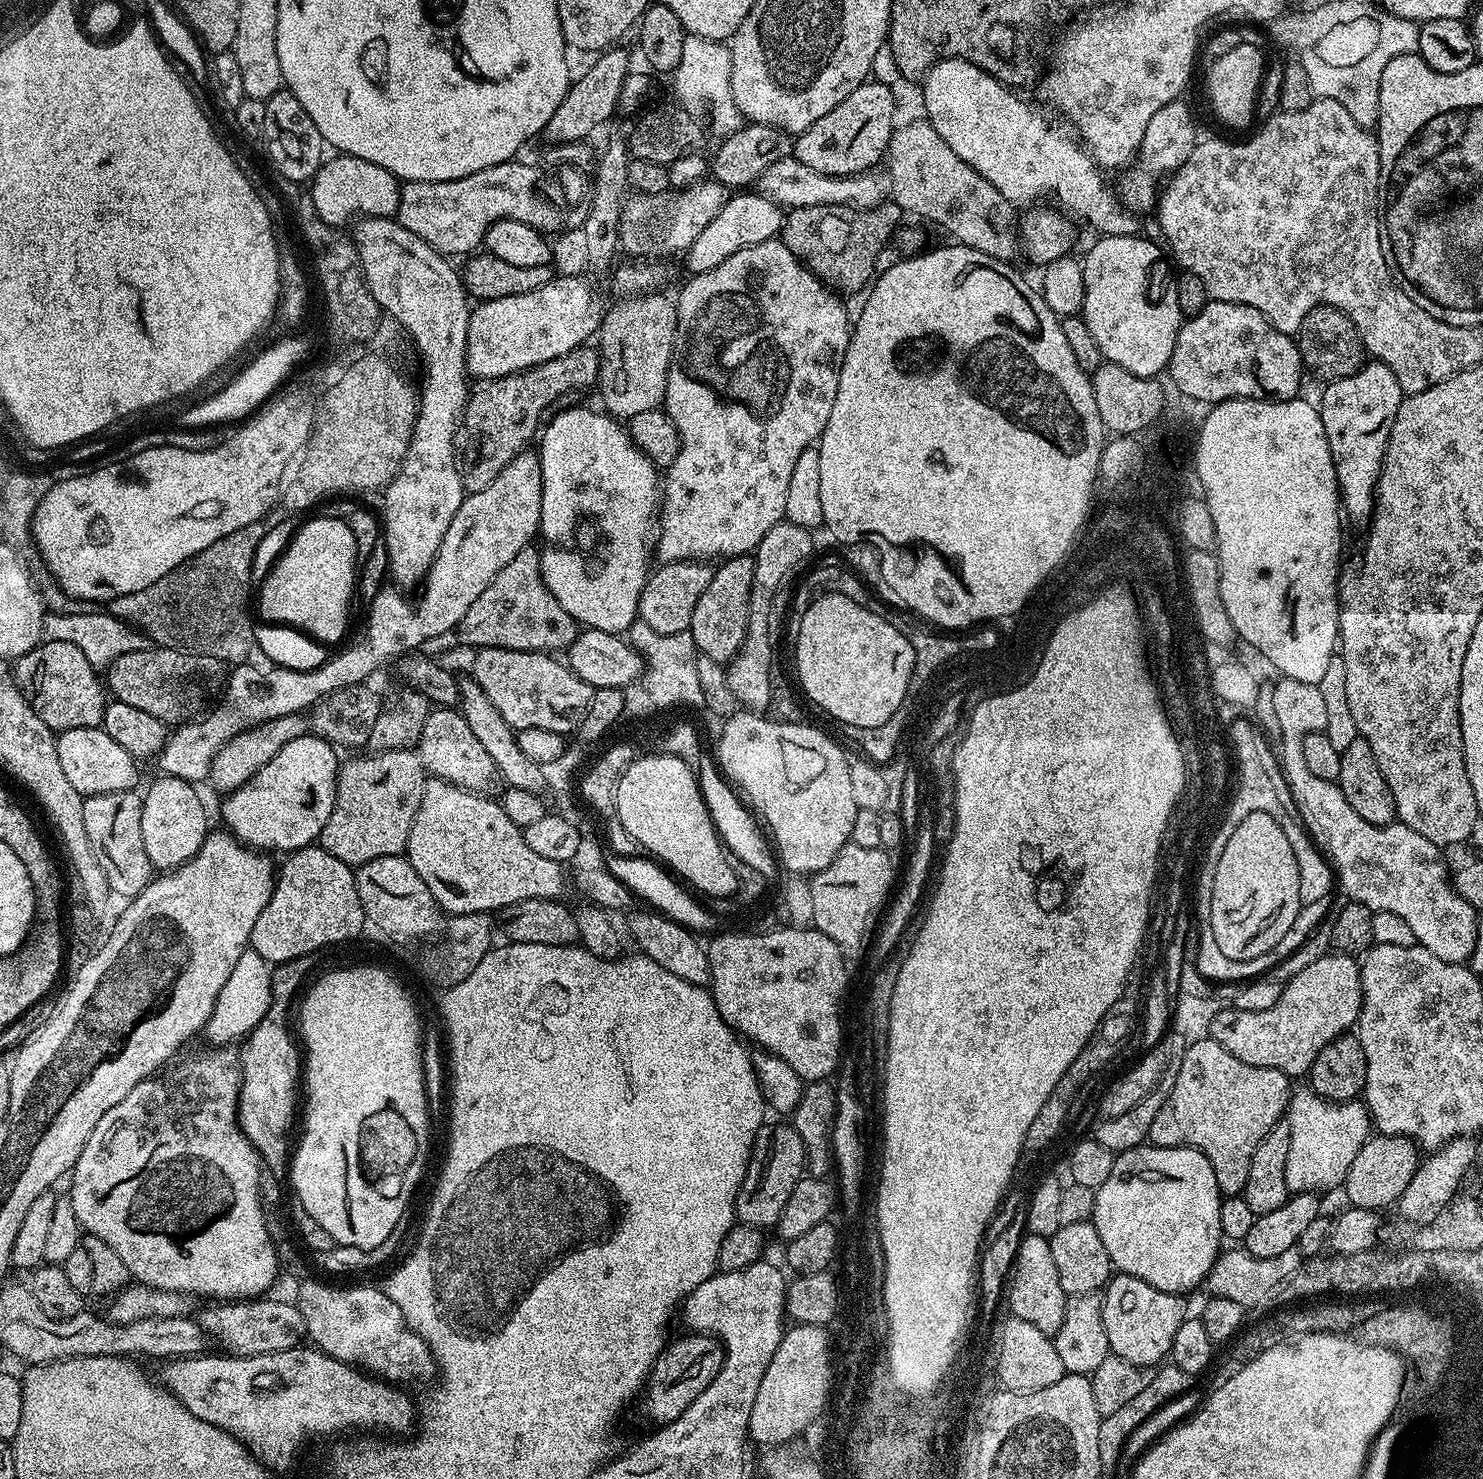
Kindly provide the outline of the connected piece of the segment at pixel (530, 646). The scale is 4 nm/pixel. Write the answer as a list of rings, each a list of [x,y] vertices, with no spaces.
[[[529,546],[518,550],[515,558],[498,573],[494,582],[490,582],[490,586],[486,586],[486,590],[482,590],[482,594],[478,594],[474,606],[470,606],[470,610],[466,610],[464,620],[458,629],[458,635],[460,635],[462,643],[476,644],[477,649],[513,648],[523,652],[560,654],[576,643],[578,625],[573,616],[566,614],[566,610],[562,610],[562,606],[558,606],[558,598],[554,598],[554,594],[550,594],[550,590],[542,578],[539,551],[535,547]]]

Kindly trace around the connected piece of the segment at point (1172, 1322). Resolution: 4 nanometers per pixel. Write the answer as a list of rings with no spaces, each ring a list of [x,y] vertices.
[[[1123,1274],[1113,1275],[1102,1295],[1102,1326],[1106,1326],[1111,1355],[1131,1364],[1159,1365],[1171,1353],[1174,1334],[1178,1334],[1178,1326],[1186,1319],[1185,1297],[1163,1292],[1150,1286],[1150,1282],[1142,1282],[1142,1278]]]

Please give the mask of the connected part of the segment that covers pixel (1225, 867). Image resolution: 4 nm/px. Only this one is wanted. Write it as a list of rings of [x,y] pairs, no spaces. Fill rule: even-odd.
[[[1246,814],[1234,831],[1224,837],[1222,858],[1218,858],[1215,866],[1212,878],[1212,924],[1216,924],[1216,940],[1220,940],[1220,948],[1224,948],[1228,956],[1256,956],[1256,952],[1272,948],[1272,944],[1284,936],[1284,928],[1292,924],[1292,916],[1302,916],[1302,905],[1298,898],[1298,862],[1294,862],[1294,850],[1290,850],[1290,842],[1286,842],[1282,826],[1278,826],[1270,814]]]

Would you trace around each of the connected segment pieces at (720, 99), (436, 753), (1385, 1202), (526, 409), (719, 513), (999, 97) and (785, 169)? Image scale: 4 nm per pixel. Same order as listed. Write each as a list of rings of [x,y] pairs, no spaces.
[[[691,34],[685,35],[684,41],[682,42],[682,62],[678,62],[678,66],[676,67],[674,73],[674,79],[676,79],[676,96],[675,99],[678,101],[681,108],[685,108],[687,112],[693,114],[701,114],[700,112],[705,112],[708,115],[708,124],[707,127],[710,129],[712,127],[712,132],[716,135],[716,138],[723,138],[729,136],[730,134],[734,134],[738,131],[739,128],[743,128],[746,121],[744,119],[744,115],[736,109],[736,103],[734,102],[734,98],[732,97],[732,87],[730,86],[730,74],[732,73],[732,49],[729,47],[727,43],[717,42],[715,40],[707,40],[706,38],[702,38],[701,36],[694,36]]]
[[[440,706],[429,711],[426,726],[422,726],[418,751],[428,776],[437,776],[454,786],[481,794],[487,793],[492,783],[497,783],[494,758],[486,754],[486,746],[482,746],[482,742],[478,742],[478,737],[470,731],[464,715],[451,707]]]
[[[1369,1135],[1368,1140],[1358,1150],[1358,1158],[1350,1162],[1348,1177],[1342,1185],[1342,1192],[1348,1195],[1347,1203],[1354,1208],[1370,1208],[1385,1210],[1397,1203],[1400,1195],[1410,1186],[1410,1178],[1414,1178],[1416,1168],[1422,1159],[1421,1149],[1413,1140],[1404,1136]]]
[[[585,346],[570,350],[570,354],[566,354],[562,358],[554,358],[550,362],[542,362],[536,365],[535,368],[527,368],[525,372],[515,372],[509,376],[498,378],[497,380],[489,380],[481,383],[479,385],[480,389],[478,389],[477,392],[475,389],[475,391],[469,395],[468,404],[464,408],[464,419],[462,421],[463,435],[468,435],[468,440],[472,443],[473,450],[476,451],[476,453],[469,458],[468,464],[466,460],[462,468],[465,493],[486,490],[486,486],[490,486],[490,482],[494,482],[494,478],[498,478],[498,474],[502,474],[502,470],[506,470],[506,466],[510,466],[510,462],[514,462],[514,458],[531,445],[528,444],[531,440],[533,443],[534,437],[537,435],[538,429],[542,424],[540,415],[542,415],[555,400],[562,399],[567,392],[572,392],[575,388],[595,389],[599,378],[599,351],[597,351],[595,347]]]
[[[783,239],[767,240],[766,242],[758,242],[758,246],[750,246],[746,250],[738,250],[738,254],[730,254],[730,258],[726,258],[726,262],[722,262],[719,266],[714,266],[714,270],[706,270],[697,276],[689,275],[688,281],[684,284],[684,289],[680,292],[680,297],[675,297],[676,305],[676,348],[672,351],[672,361],[670,362],[670,370],[666,378],[666,394],[662,405],[663,411],[667,412],[669,418],[674,422],[674,426],[680,435],[680,449],[678,454],[672,457],[667,465],[666,471],[662,476],[662,499],[658,504],[658,535],[654,541],[654,552],[659,559],[664,562],[673,560],[695,560],[697,562],[712,562],[715,556],[719,558],[727,558],[730,556],[747,556],[755,553],[760,547],[762,538],[766,538],[766,534],[770,534],[770,530],[775,524],[781,523],[785,519],[784,511],[786,510],[786,493],[790,487],[790,473],[794,471],[794,462],[798,462],[802,450],[813,447],[819,441],[820,435],[826,430],[826,422],[830,422],[830,410],[834,410],[834,398],[838,394],[838,378],[840,377],[840,367],[844,361],[844,355],[848,349],[848,337],[850,335],[850,316],[848,320],[848,312],[844,309],[844,304],[839,295],[827,284],[822,281],[801,264],[800,259],[794,254],[790,254],[790,250],[784,245]]]
[[[959,56],[937,60],[924,77],[922,87],[924,108],[928,111],[926,119],[938,134],[942,134],[942,142],[946,142],[962,162],[978,170],[978,174],[982,174],[982,178],[986,178],[986,182],[990,182],[990,186],[994,186],[994,190],[998,190],[998,194],[1013,206],[1032,206],[1039,201],[1036,200],[1039,196],[1053,196],[1059,211],[1073,221],[1089,224],[1100,236],[1134,236],[1141,231],[1141,221],[1120,203],[1120,197],[1113,189],[1112,192],[1108,189],[1107,182],[1100,177],[1102,172],[1096,161],[1088,155],[1077,133],[1063,119],[1051,120],[1044,116],[1043,107],[1035,108],[1019,100],[1015,91]]]
[[[795,155],[782,158],[760,175],[754,188],[770,202],[780,205],[785,210],[805,208],[806,206],[846,206],[847,208],[876,208],[885,203],[886,180],[879,171],[869,170],[853,176],[827,176],[818,174],[818,170],[798,162]]]

